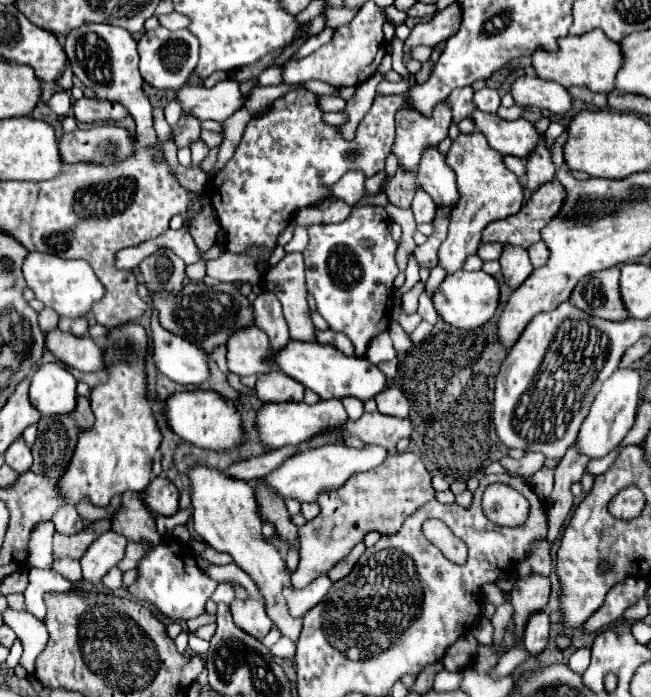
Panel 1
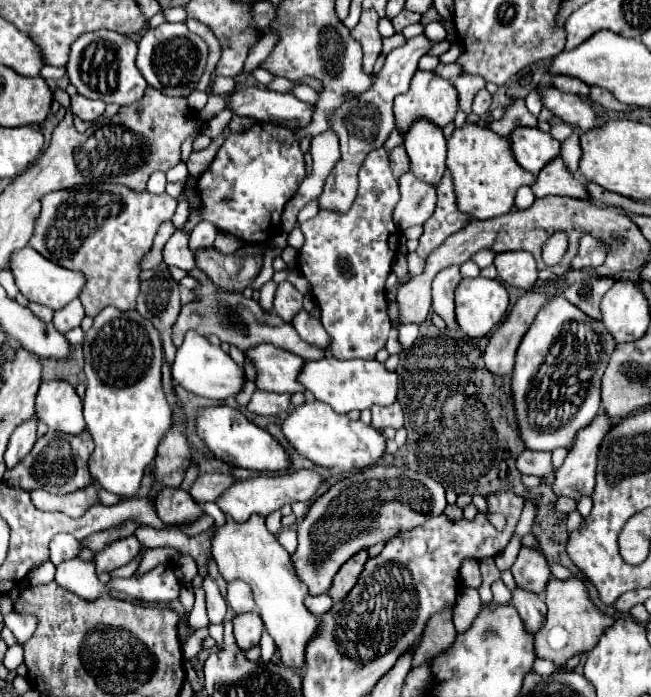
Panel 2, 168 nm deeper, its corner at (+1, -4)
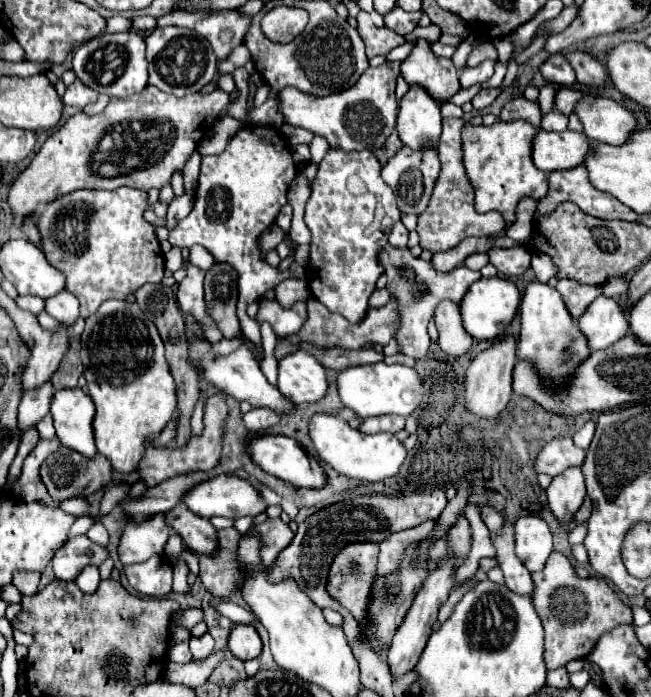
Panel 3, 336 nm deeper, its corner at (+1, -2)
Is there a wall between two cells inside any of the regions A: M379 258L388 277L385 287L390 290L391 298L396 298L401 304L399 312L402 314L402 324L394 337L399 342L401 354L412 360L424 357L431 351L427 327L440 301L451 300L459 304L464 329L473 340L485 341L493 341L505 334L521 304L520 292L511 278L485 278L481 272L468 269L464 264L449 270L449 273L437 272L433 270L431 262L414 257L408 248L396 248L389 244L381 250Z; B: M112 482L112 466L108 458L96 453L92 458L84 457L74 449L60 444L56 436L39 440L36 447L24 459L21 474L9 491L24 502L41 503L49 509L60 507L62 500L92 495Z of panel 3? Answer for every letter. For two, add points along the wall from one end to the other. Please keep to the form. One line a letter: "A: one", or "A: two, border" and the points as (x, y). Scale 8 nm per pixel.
A: two, border (481, 277), (466, 290), (459, 304)
B: two, border (61, 444), (38, 468), (40, 479), (47, 492), (54, 498), (61, 500)

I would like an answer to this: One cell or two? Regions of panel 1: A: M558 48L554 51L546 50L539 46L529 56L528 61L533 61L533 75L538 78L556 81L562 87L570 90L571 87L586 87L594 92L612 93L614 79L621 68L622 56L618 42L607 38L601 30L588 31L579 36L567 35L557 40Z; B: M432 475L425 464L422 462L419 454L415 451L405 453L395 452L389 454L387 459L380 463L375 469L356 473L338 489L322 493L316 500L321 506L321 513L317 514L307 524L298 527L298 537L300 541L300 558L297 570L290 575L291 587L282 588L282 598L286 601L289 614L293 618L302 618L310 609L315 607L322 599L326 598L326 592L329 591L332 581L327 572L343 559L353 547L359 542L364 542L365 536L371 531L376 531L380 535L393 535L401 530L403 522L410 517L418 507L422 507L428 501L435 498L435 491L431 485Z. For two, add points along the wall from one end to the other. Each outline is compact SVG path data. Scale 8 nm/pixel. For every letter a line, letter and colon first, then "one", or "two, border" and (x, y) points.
A: one
B: two, border (326, 573), (322, 572), (317, 575), (302, 588), (290, 587)

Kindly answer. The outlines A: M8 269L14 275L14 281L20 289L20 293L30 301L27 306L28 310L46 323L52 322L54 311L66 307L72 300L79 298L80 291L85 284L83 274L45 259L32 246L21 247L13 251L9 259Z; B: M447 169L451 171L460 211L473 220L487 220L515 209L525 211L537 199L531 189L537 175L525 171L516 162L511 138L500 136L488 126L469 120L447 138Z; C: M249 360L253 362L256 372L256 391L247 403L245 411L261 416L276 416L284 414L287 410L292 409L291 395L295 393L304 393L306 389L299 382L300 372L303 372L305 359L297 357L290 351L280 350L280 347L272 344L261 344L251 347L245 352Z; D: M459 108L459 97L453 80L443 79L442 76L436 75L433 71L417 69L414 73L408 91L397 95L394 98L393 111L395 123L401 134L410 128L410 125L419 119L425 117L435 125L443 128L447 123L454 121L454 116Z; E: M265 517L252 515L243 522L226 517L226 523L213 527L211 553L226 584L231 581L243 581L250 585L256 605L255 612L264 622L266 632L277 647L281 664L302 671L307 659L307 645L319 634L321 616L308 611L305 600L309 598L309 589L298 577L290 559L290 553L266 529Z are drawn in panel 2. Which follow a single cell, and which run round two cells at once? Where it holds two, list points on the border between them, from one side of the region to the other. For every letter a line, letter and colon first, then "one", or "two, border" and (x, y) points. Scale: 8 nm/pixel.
A: two, border (30, 302), (39, 302), (53, 311)
B: two, border (530, 186), (523, 185), (517, 189), (513, 201), (514, 208)
C: two, border (257, 388), (271, 392), (287, 393), (290, 396)
D: one
E: one

